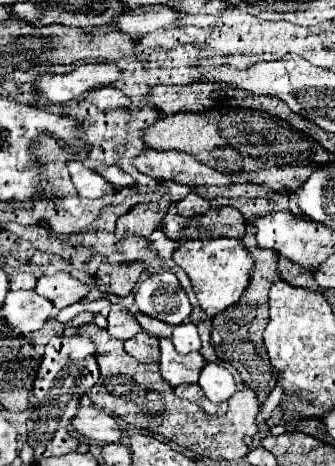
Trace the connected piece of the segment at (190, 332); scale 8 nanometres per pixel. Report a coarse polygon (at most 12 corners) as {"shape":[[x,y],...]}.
{"shape":[[191,321],[173,327],[175,351],[187,355],[201,349]]}

